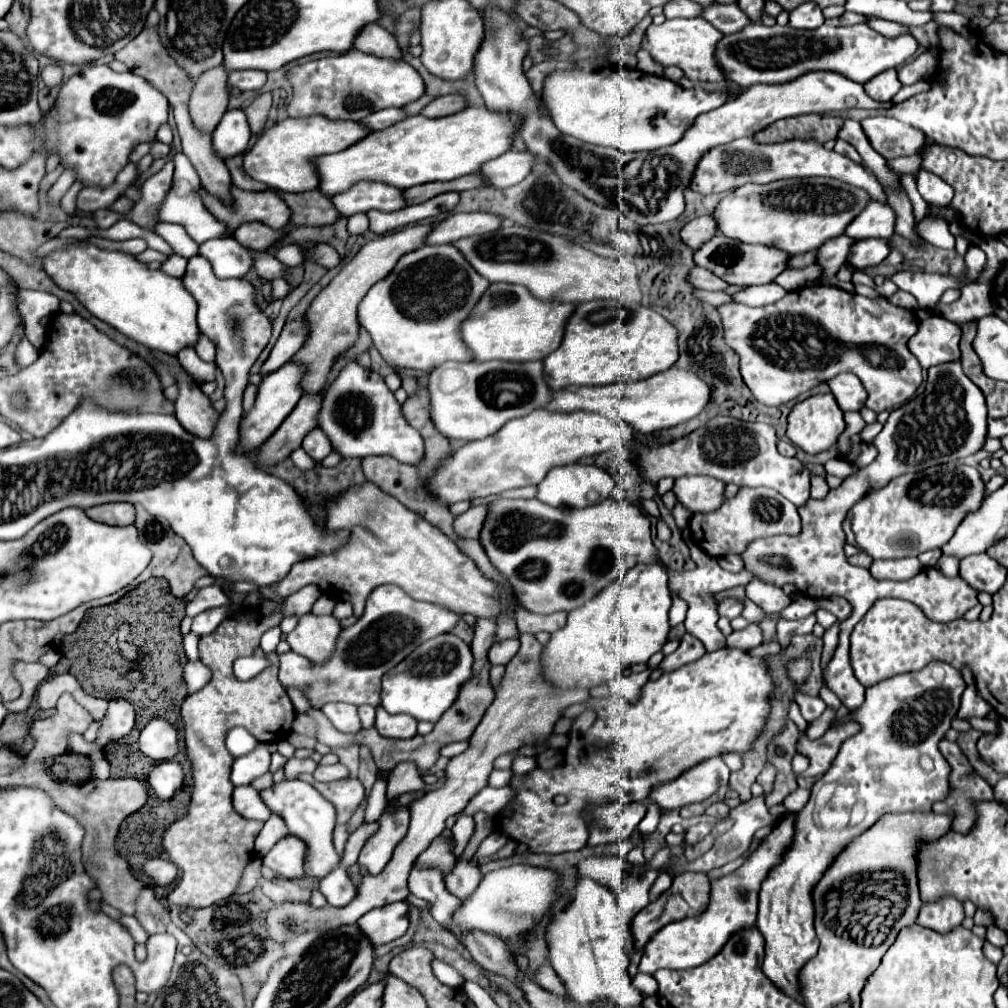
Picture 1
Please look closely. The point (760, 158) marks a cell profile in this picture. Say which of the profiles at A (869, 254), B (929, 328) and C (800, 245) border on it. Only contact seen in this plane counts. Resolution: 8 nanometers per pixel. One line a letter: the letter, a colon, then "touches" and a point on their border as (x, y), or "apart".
A: apart
B: apart
C: touches (808, 177)

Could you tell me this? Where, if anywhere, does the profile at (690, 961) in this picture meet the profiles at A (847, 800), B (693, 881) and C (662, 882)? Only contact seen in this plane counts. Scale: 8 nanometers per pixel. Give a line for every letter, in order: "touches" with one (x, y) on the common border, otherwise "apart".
A: touches (773, 868)
B: touches (684, 918)
C: apart

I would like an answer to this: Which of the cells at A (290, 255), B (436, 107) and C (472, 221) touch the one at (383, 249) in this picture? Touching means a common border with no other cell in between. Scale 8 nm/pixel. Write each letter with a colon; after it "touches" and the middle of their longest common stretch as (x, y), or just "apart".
A: apart
B: apart
C: touches (428, 234)

